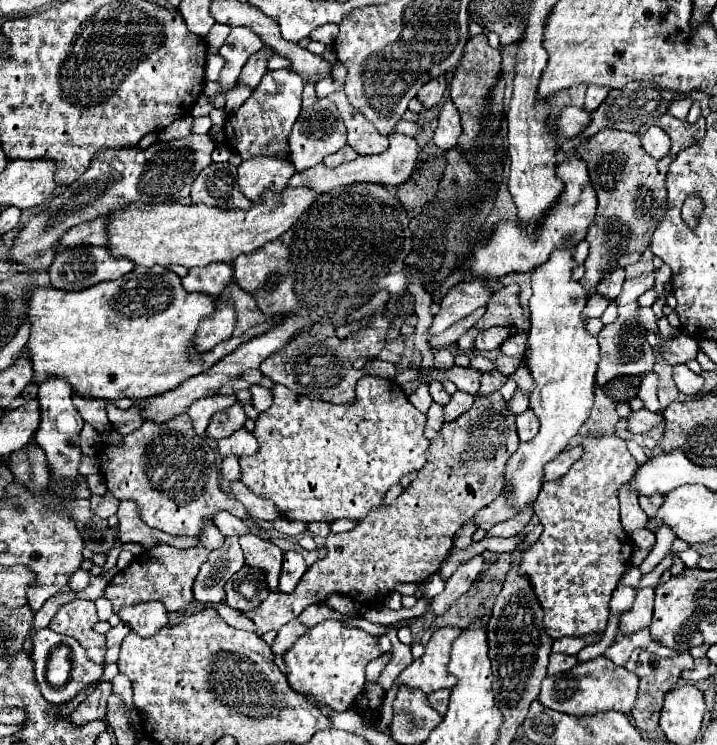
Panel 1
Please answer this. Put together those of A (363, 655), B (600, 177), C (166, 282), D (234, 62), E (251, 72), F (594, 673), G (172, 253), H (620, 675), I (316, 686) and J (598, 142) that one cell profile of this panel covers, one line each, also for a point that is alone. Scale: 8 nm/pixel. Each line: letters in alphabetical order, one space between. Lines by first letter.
A I
B J
C
D
E
F H
G

